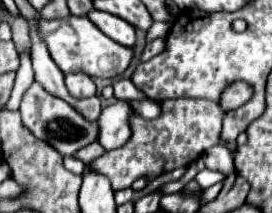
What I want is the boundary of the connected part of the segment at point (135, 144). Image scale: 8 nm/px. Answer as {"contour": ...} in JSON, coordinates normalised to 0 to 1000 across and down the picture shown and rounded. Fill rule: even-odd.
{"contour":[[[857,380],[857,399],[827,408],[827,437],[813,437],[813,474],[768,474],[768,465],[654,460],[614,465],[588,484],[592,540],[577,559],[526,559],[504,531],[474,540],[482,587],[482,643],[474,662],[415,709],[379,718],[357,756],[342,756],[342,793],[371,803],[401,831],[408,878],[423,897],[482,878],[482,859],[511,831],[533,831],[563,850],[570,831],[621,812],[651,784],[688,784],[717,746],[732,746],[754,709],[805,671],[805,615],[813,568],[827,531],[879,512],[915,474],[930,446],[930,418],[915,390]]]}

